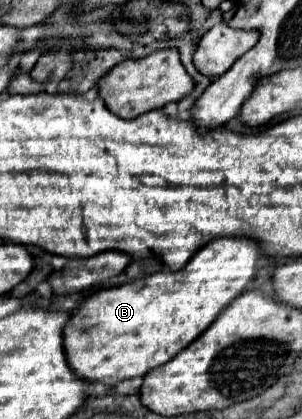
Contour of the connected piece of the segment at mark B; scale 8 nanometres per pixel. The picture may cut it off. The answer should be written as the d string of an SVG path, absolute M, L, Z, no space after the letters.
M223 237L215 239L203 249L199 249L193 259L177 273L159 271L141 279L127 281L119 287L99 289L97 293L85 297L71 319L63 327L63 349L67 363L73 373L89 383L103 383L115 387L119 381L131 377L143 377L153 367L159 367L183 351L191 341L195 341L237 295L255 277L255 265L261 257L261 249L253 239L245 237Z

